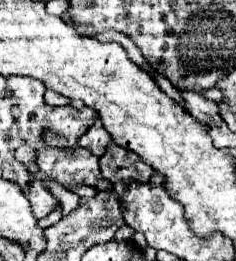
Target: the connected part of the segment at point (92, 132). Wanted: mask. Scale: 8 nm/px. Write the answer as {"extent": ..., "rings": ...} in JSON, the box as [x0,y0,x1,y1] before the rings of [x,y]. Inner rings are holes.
{"extent":[77,119,113,157],"rings":[[[97,119],[91,127],[89,127],[89,131],[77,141],[81,147],[85,147],[85,149],[89,149],[93,155],[97,155],[97,157],[101,157],[103,153],[105,153],[105,149],[107,149],[107,145],[111,143],[113,139],[111,139],[111,135],[103,129],[103,123]]]}

